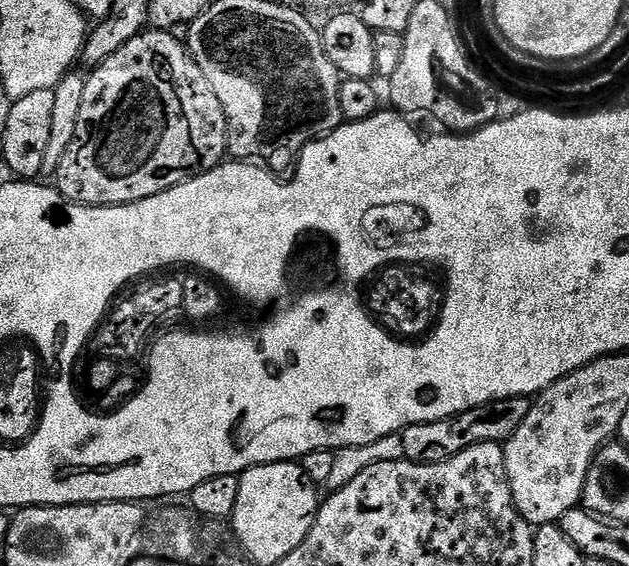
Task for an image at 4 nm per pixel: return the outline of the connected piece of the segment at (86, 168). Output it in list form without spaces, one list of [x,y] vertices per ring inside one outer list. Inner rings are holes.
[[[146,29],[131,40],[127,40],[127,44],[123,44],[123,48],[115,52],[115,56],[103,60],[103,64],[92,67],[85,80],[83,100],[79,104],[79,124],[75,124],[75,140],[71,140],[71,148],[67,148],[63,160],[55,171],[56,189],[60,190],[68,202],[77,202],[81,206],[126,206],[132,202],[147,200],[151,196],[159,196],[181,182],[186,182],[188,178],[196,178],[197,175],[206,174],[208,170],[221,165],[227,154],[229,129],[225,113],[219,104],[219,96],[215,96],[211,84],[207,84],[207,76],[203,76],[199,64],[195,64],[195,60],[189,55],[188,45],[182,39],[180,42],[175,35],[176,33],[168,30]]]

